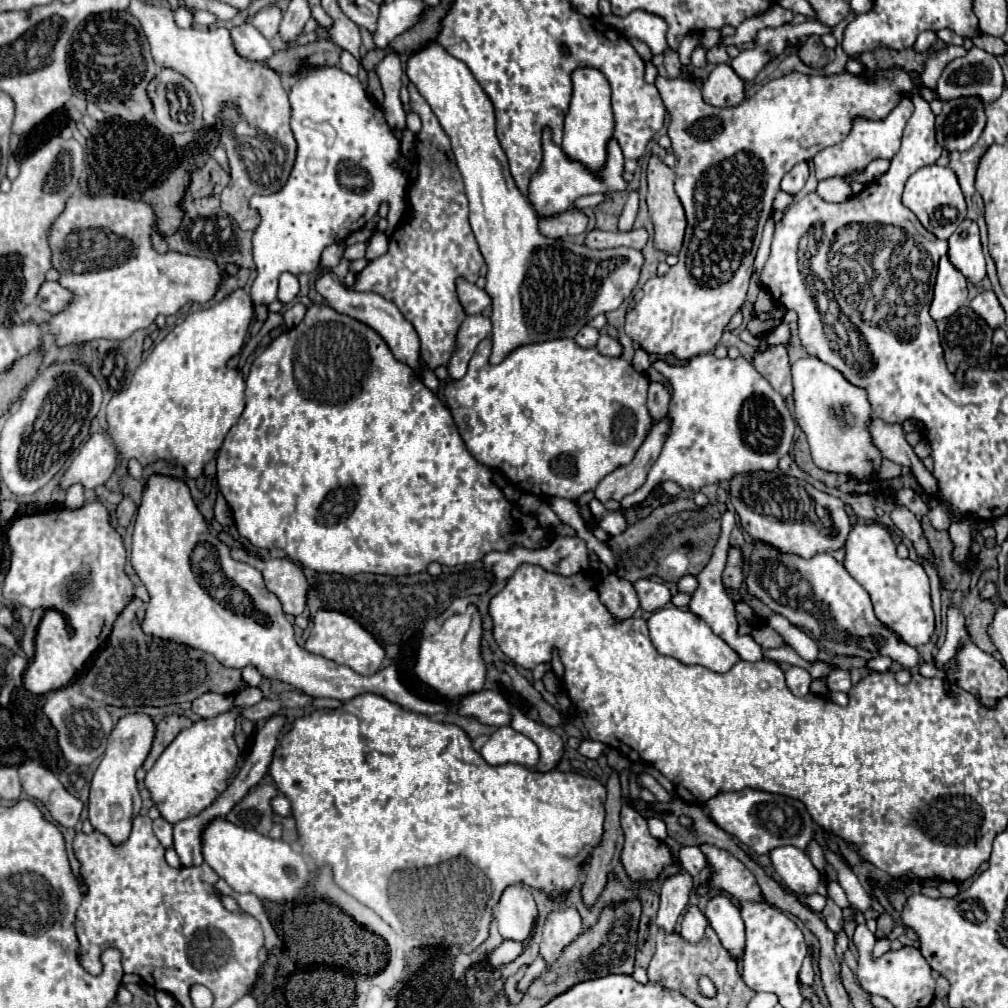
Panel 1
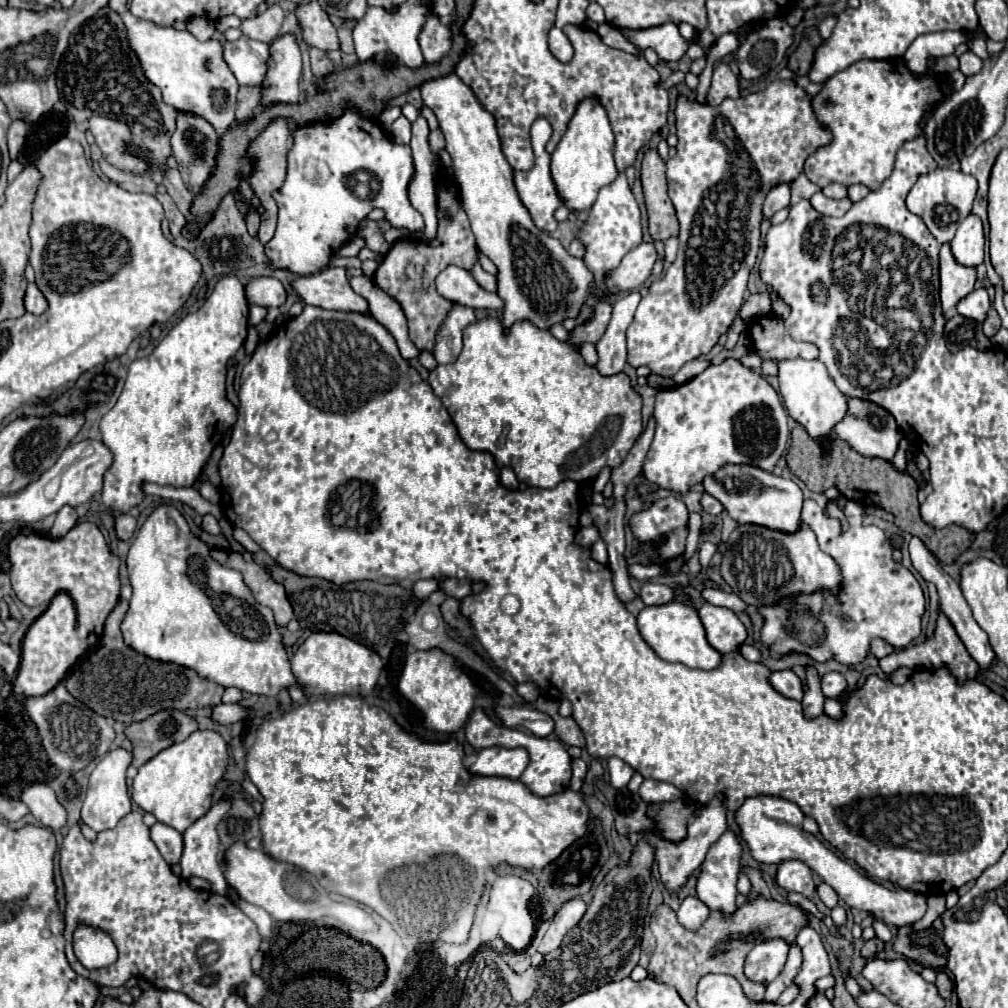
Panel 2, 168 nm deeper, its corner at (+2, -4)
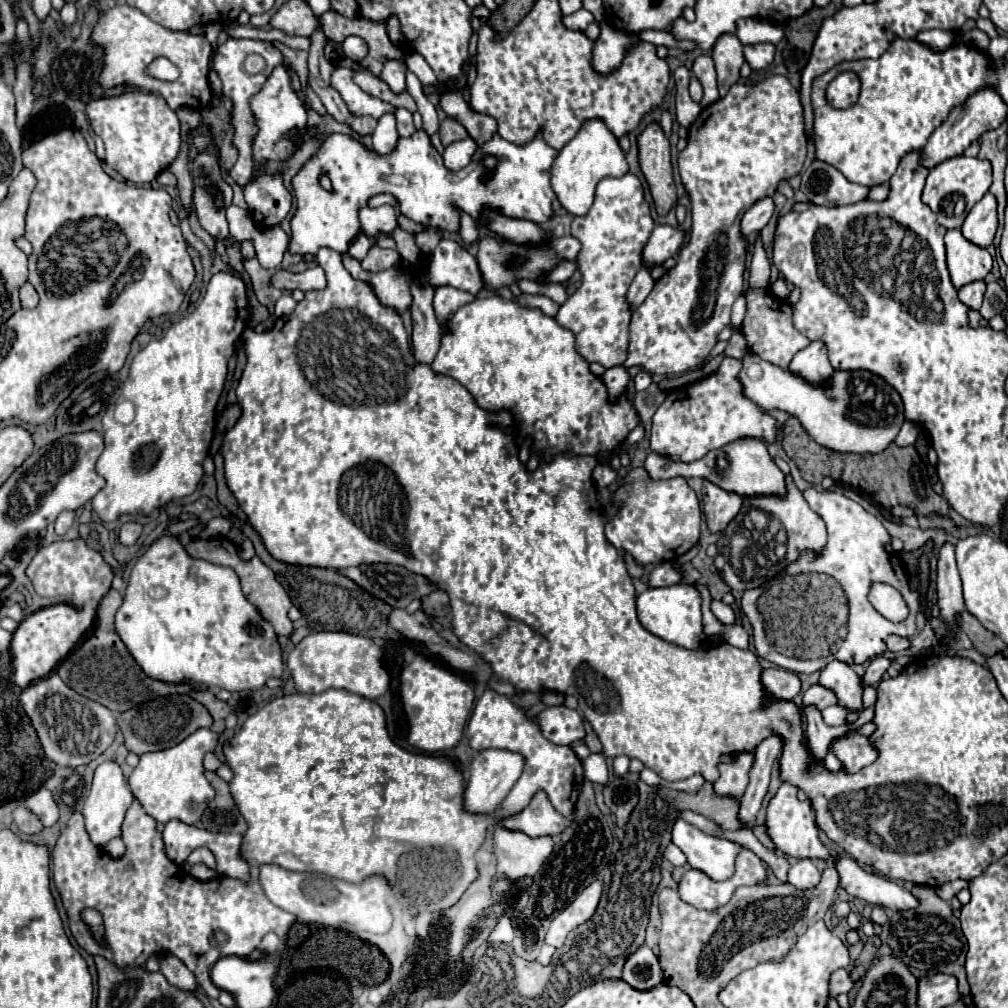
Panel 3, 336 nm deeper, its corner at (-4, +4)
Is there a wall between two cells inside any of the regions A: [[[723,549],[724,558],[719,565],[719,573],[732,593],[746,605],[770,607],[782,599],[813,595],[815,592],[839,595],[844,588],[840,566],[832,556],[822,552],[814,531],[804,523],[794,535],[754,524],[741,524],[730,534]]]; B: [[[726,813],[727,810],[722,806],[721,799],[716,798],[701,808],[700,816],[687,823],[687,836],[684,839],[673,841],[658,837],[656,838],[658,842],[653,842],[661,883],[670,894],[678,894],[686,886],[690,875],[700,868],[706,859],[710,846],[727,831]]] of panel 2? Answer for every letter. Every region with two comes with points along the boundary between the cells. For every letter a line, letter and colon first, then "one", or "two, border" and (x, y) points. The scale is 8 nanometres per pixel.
A: one
B: one

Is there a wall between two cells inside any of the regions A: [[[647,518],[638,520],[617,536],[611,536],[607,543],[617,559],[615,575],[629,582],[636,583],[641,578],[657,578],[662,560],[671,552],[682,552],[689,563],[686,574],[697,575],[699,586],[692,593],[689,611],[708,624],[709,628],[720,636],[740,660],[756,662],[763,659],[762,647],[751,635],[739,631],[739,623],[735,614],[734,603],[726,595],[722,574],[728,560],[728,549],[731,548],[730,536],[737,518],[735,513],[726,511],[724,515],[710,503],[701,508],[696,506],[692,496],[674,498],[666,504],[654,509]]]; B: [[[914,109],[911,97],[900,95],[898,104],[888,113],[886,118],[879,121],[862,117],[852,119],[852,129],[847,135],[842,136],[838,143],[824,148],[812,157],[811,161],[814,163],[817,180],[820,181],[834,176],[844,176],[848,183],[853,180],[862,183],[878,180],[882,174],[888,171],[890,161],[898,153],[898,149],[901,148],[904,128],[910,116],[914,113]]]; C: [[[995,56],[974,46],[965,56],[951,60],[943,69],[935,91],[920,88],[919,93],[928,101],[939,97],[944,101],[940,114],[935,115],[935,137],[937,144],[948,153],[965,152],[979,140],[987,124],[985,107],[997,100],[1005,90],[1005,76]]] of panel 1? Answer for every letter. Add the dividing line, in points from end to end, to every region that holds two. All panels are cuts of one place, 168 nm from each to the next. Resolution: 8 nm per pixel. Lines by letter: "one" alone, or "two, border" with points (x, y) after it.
A: two, border (721, 515), (718, 539), (711, 551), (709, 560), (697, 575)
B: two, border (889, 161), (885, 158), (873, 159), (862, 169), (844, 176)
C: two, border (944, 102), (952, 97), (977, 95), (985, 106)

